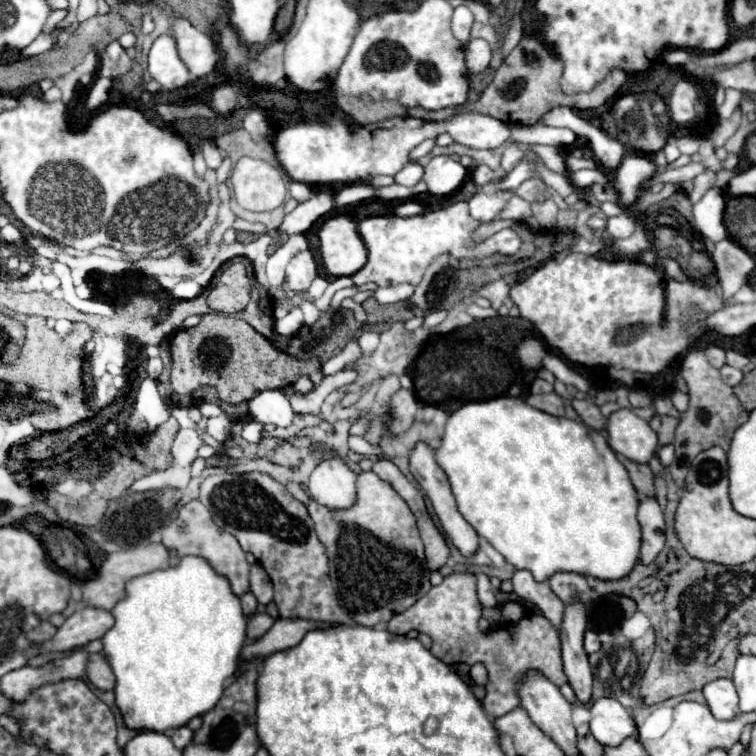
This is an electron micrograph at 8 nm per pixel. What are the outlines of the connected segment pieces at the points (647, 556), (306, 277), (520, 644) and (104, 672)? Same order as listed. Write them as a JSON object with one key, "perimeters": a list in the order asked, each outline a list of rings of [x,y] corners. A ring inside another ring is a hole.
{"perimeters":[[[[644,499],[638,507],[638,521],[642,525],[642,549],[640,549],[640,561],[644,565],[650,565],[656,561],[660,551],[666,545],[664,535],[664,515],[658,507],[656,499]]],[[[302,251],[290,261],[282,289],[284,291],[304,291],[310,287],[310,283],[314,281],[316,275],[318,275],[318,269],[316,269],[316,261],[314,261],[312,253]]],[[[454,573],[446,577],[438,587],[432,587],[408,613],[400,613],[390,619],[388,631],[396,635],[406,635],[410,629],[426,633],[432,637],[432,653],[446,665],[458,663],[484,663],[488,669],[488,691],[482,701],[484,709],[492,717],[502,717],[504,713],[518,707],[516,701],[516,681],[528,669],[538,669],[556,687],[566,683],[560,657],[560,639],[556,629],[548,625],[548,619],[540,613],[524,615],[518,625],[500,627],[496,631],[480,631],[480,603],[476,599],[476,577],[468,573]]],[[[92,653],[90,655],[90,663],[88,663],[88,681],[100,689],[100,691],[112,691],[116,685],[116,677],[108,665],[108,661],[104,659],[104,655],[100,653]]]]}

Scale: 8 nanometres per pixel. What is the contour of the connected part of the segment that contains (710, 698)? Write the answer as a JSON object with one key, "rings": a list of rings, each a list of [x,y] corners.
{"rings":[[[716,679],[704,685],[704,697],[718,719],[732,719],[738,713],[738,695],[730,679]]]}

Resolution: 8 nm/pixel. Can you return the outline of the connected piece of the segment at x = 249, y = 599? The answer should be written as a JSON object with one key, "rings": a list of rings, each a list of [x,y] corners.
{"rings":[[[246,593],[244,597],[240,597],[240,601],[242,601],[242,611],[244,611],[244,617],[252,617],[252,613],[256,613],[256,607],[258,607],[256,597],[254,597],[252,593]]]}

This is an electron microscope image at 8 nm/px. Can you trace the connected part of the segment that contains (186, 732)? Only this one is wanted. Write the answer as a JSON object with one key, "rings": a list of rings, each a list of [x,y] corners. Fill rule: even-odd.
{"rings":[[[178,727],[178,729],[172,729],[170,739],[172,739],[172,743],[176,745],[176,749],[184,749],[184,747],[188,745],[188,741],[192,741],[192,731],[190,731],[188,727]]]}

